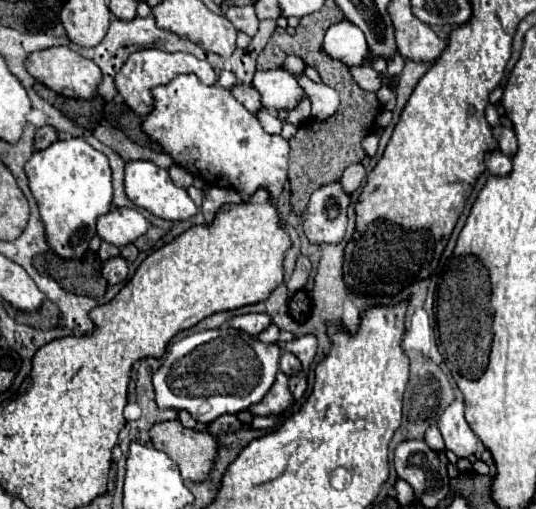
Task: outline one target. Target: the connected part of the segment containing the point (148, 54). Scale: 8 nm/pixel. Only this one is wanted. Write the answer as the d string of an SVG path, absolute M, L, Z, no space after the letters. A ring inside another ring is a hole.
M140 49L140 51L136 51L136 53L132 53L128 57L128 61L118 71L114 83L118 87L118 93L124 97L126 105L134 113L148 115L154 109L152 89L156 85L164 85L164 83L172 81L174 77L178 77L182 73L194 73L206 85L214 85L216 79L218 79L216 73L214 73L214 69L206 61L200 61L198 57L194 57L190 53L166 53L166 51L160 51L160 49Z

